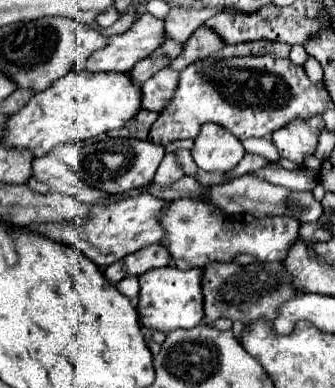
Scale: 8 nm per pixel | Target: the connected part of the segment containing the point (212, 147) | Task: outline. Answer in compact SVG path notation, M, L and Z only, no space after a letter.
M203 124L203 134L195 138L191 154L201 170L227 172L241 162L245 148L227 128L221 128L219 124Z

